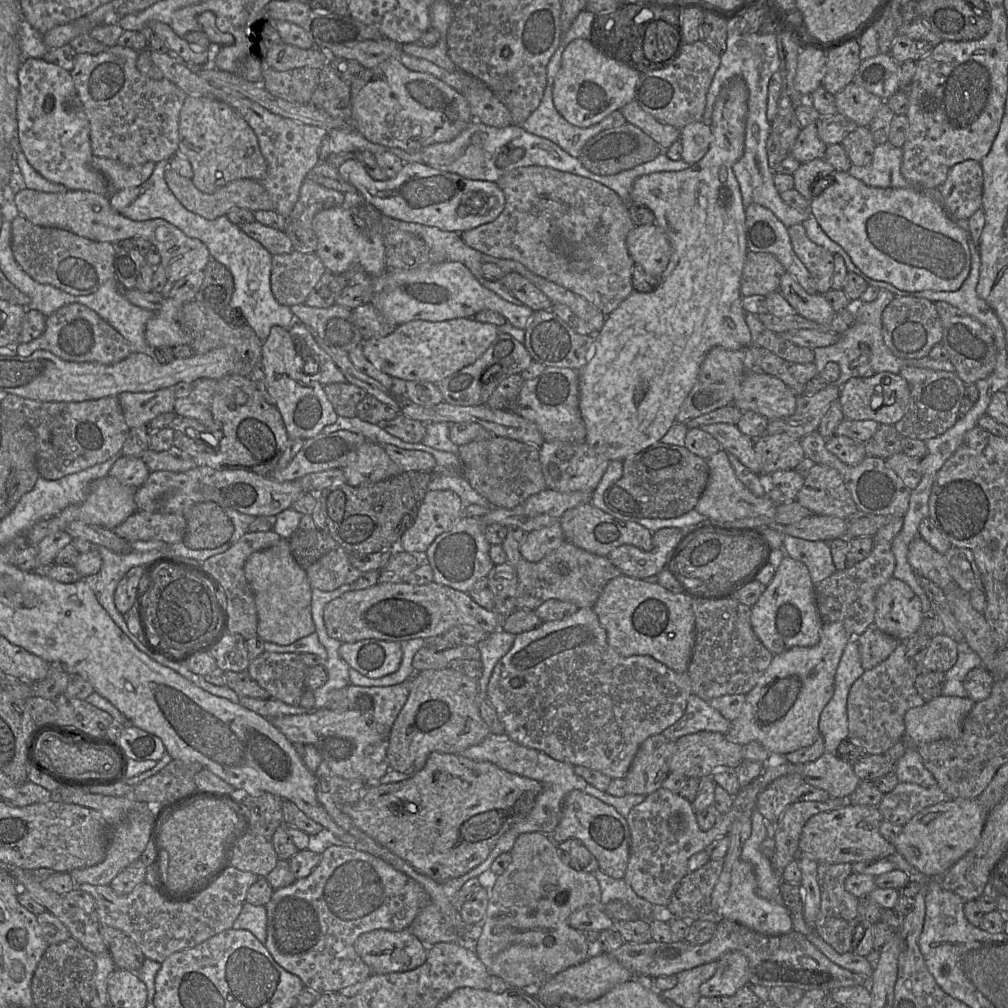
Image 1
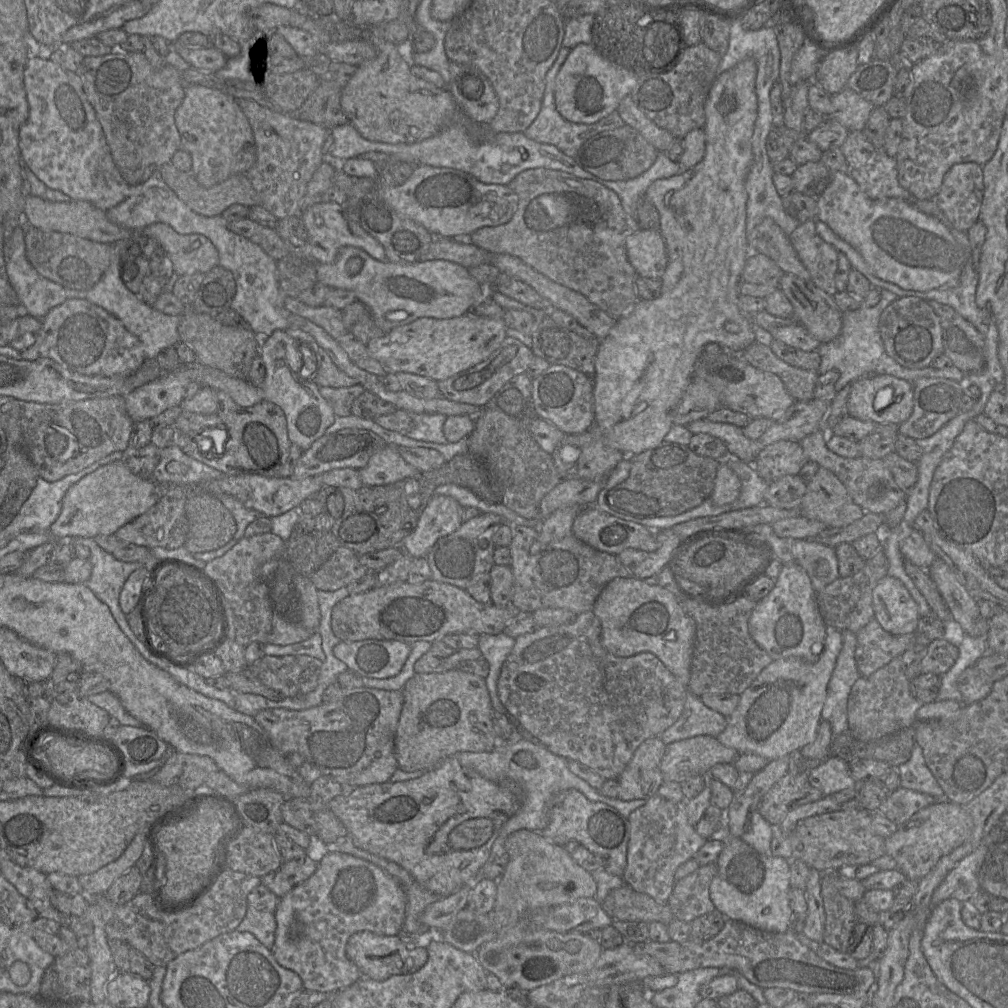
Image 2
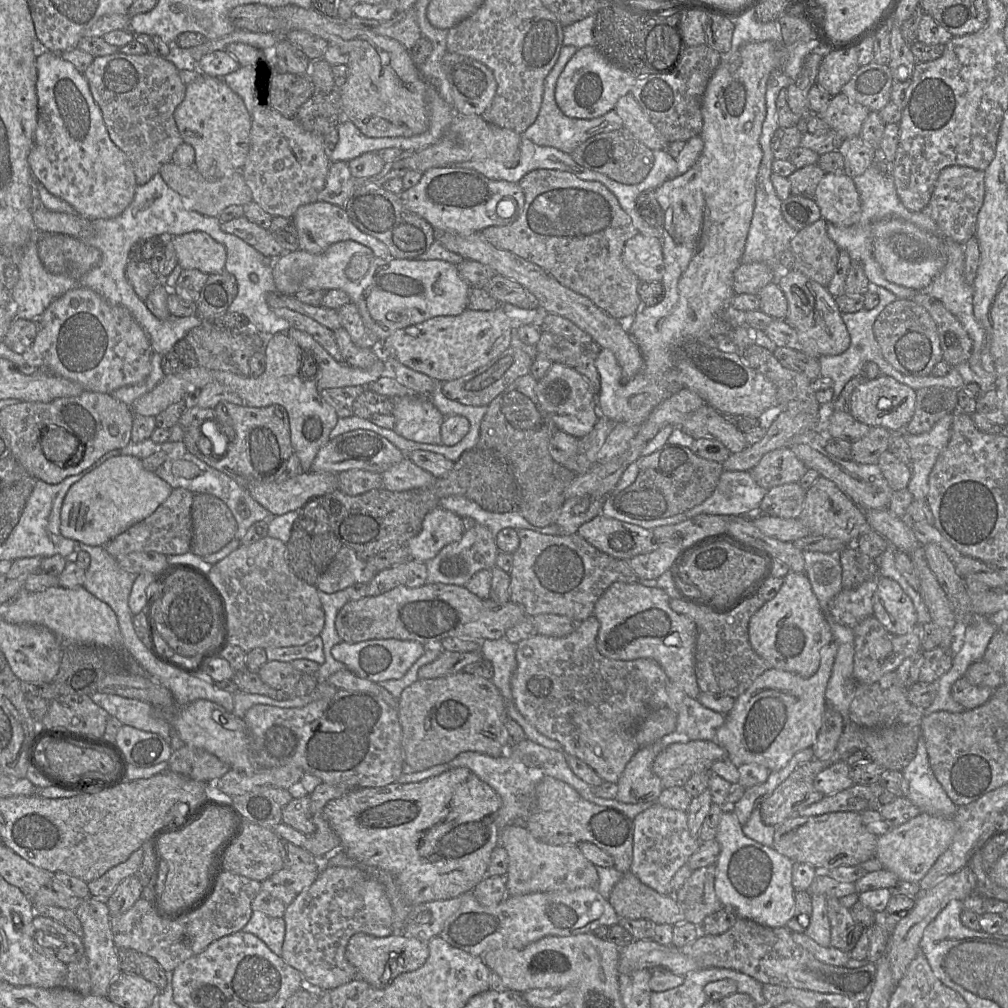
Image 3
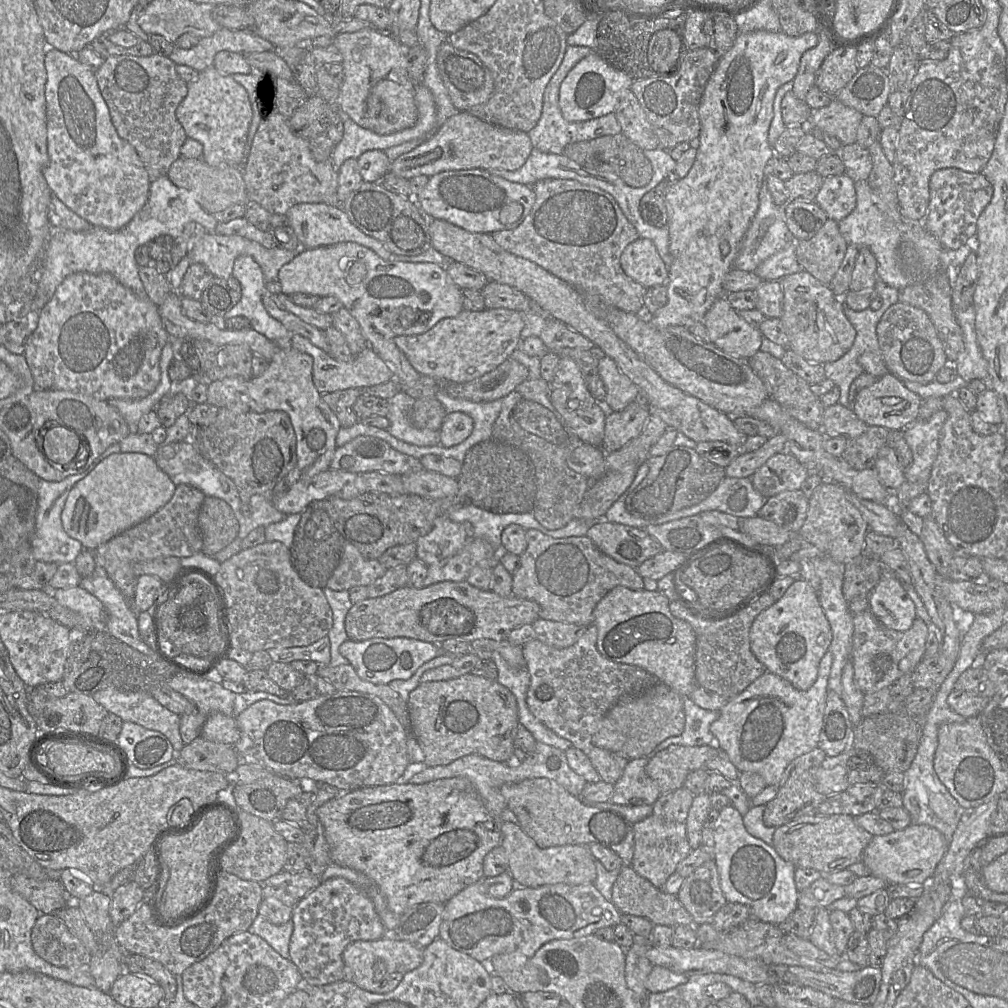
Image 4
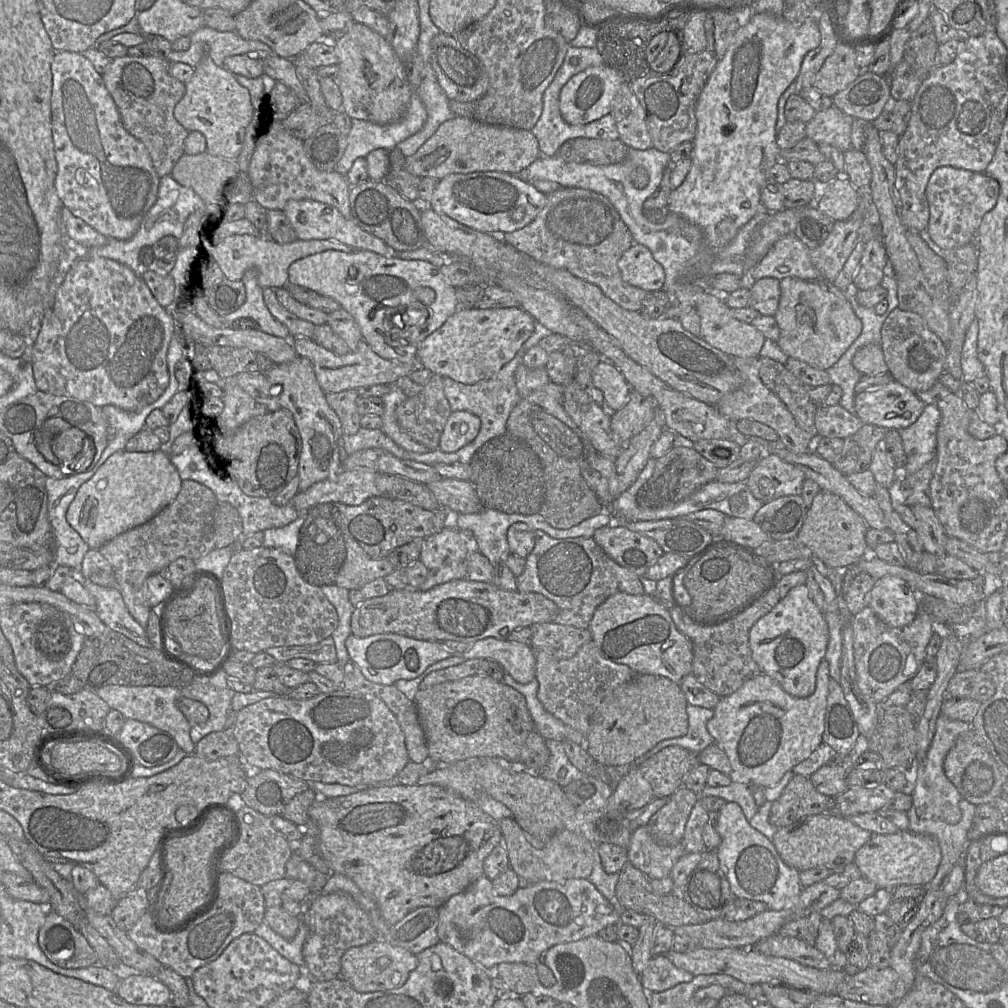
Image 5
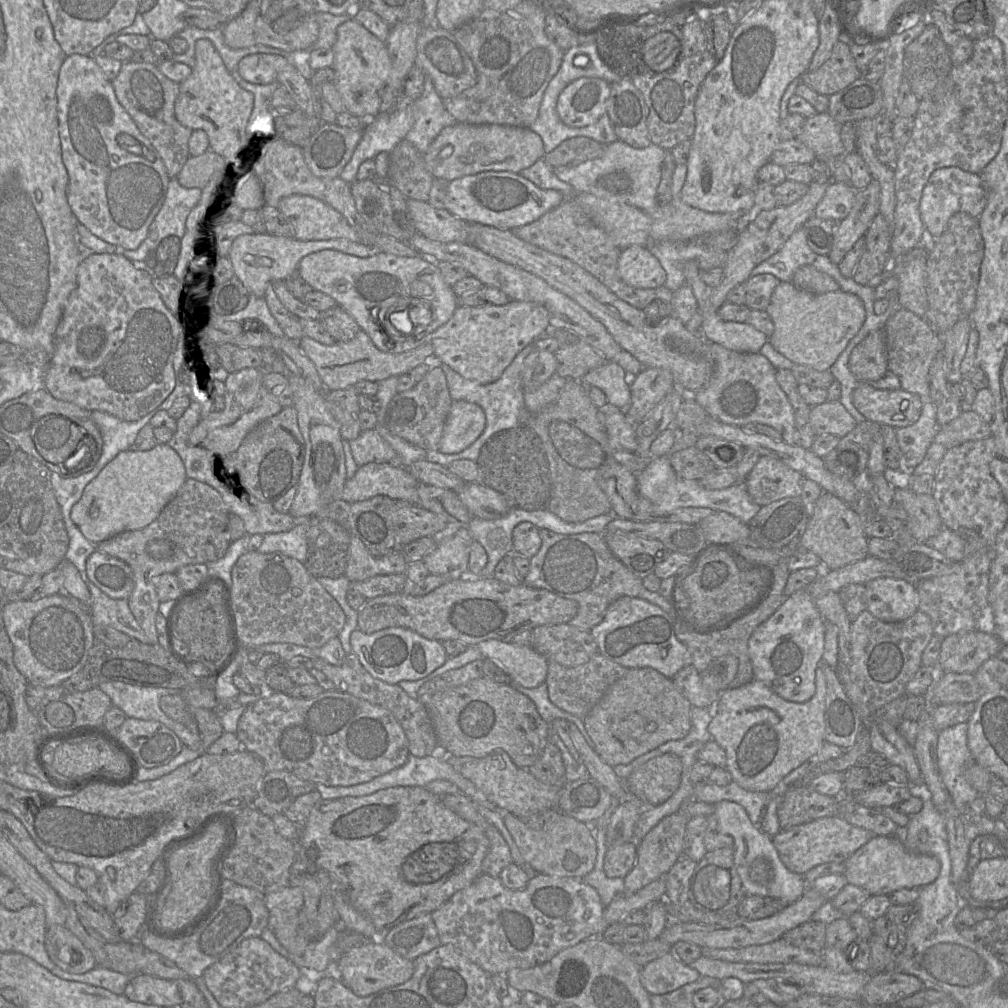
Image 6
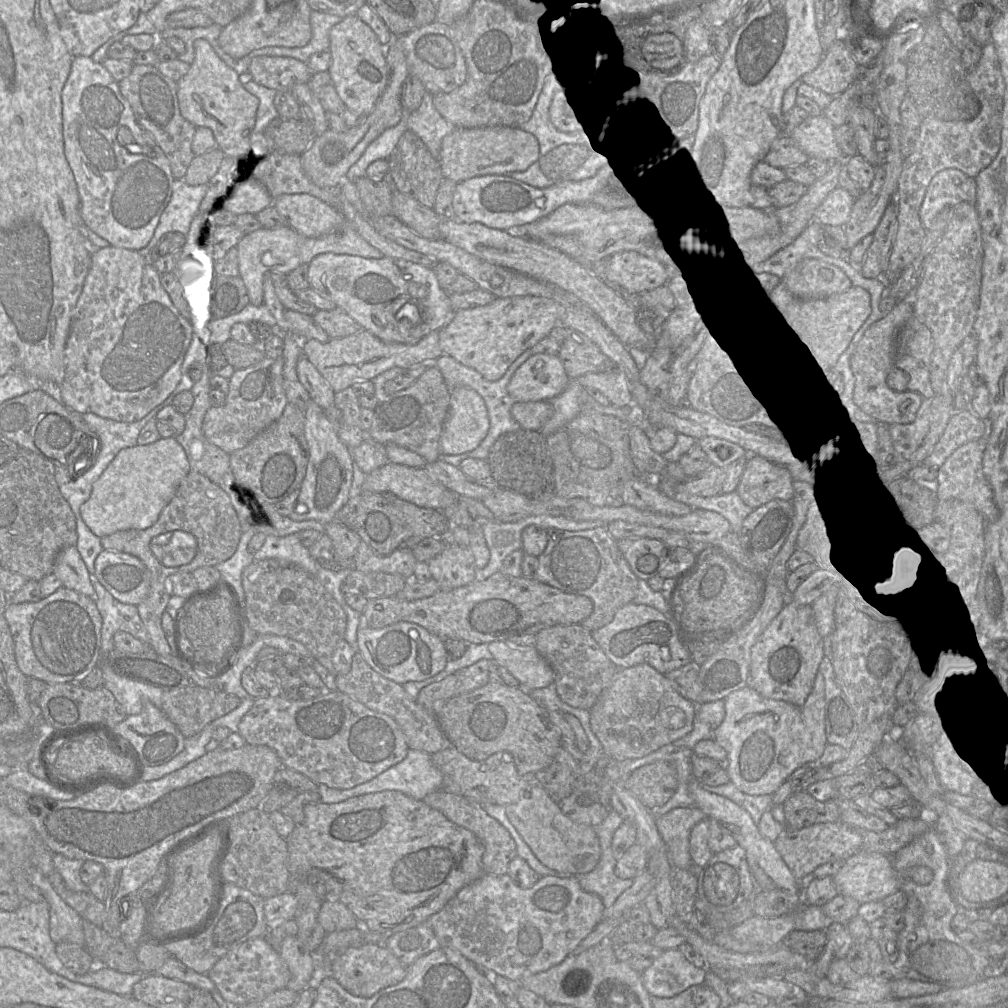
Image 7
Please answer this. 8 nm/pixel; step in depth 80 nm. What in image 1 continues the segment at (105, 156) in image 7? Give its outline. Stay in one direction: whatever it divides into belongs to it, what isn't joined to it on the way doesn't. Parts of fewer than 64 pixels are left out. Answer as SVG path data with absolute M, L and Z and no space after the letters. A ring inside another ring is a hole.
M28 58L22 62L18 70L18 80L18 141L28 163L46 180L61 184L67 190L90 191L103 196L110 196L112 191L108 180L91 166L93 153L90 141L90 125L70 72L56 64L46 62L42 58Z

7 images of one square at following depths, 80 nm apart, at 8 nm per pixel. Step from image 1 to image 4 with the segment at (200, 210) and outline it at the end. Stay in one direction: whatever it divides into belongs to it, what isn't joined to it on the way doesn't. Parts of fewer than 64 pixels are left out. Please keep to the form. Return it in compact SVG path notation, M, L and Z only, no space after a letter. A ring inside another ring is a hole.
M180 157L170 166L167 176L177 187L191 191L201 207L213 215L220 214L230 206L245 204L248 200L243 171L238 166L212 167L201 158L187 159Z

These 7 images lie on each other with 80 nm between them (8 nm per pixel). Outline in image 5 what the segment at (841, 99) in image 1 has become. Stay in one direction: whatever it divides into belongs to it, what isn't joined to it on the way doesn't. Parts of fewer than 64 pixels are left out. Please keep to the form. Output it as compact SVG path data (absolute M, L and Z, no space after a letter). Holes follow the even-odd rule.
M835 106L818 111L806 123L806 137L817 144L831 145L841 152L852 148L851 127L854 118L844 114Z

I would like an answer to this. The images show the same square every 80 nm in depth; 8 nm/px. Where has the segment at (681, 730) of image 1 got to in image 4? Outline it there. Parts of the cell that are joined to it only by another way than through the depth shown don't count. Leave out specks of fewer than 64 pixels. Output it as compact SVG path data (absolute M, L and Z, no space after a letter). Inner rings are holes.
M683 697L685 728L681 735L667 738L655 749L659 752L670 745L703 746L714 744L715 737L710 725L719 717L719 712L703 709L689 697Z

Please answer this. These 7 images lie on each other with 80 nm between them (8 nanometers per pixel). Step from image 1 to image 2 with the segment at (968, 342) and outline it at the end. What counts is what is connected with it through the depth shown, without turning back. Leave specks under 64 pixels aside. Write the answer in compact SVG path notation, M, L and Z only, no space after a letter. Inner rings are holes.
M927 302L940 319L944 354L965 375L981 371L985 364L984 336L951 306Z

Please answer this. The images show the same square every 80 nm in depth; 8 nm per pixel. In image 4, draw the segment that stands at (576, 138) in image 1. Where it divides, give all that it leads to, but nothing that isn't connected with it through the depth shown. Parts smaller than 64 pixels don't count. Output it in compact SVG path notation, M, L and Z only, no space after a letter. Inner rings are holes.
M567 46L563 60L545 87L543 94L542 110L536 125L527 132L534 148L545 153L562 154L566 145L574 142L591 140L605 135L621 133L621 126L616 119L614 112L610 112L598 118L569 122L564 119L559 108L559 88L568 72L584 57L594 52L585 46Z

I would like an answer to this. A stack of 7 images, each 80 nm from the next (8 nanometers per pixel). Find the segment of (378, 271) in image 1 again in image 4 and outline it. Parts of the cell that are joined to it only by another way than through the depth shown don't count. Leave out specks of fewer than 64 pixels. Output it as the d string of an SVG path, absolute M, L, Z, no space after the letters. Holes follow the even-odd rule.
M300 203L291 207L285 215L302 248L314 249L342 242L354 242L373 250L384 260L394 259L394 255L380 241L364 234L352 224L341 206L325 203Z

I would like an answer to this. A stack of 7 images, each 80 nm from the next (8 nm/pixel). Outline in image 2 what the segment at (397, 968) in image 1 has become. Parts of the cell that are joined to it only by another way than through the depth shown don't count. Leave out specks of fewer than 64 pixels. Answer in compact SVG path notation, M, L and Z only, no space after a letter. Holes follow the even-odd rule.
M360 931L349 938L346 955L359 968L362 978L382 981L395 975L411 974L422 968L428 958L427 945L428 942L418 941L412 934L386 936Z

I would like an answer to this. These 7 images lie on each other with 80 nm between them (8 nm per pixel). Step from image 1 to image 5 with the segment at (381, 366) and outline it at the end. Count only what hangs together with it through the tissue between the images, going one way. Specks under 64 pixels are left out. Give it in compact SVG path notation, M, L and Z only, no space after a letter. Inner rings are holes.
M521 307L459 308L417 346L418 365L463 384L476 384L497 374L532 335L535 319Z

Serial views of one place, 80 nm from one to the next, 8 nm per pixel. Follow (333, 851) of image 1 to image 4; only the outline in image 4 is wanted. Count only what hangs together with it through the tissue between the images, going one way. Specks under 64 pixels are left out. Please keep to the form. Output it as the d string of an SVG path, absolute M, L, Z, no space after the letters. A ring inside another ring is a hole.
M341 877L321 882L318 887L298 901L292 908L291 921L293 932L289 943L289 959L298 968L303 983L307 984L308 988L316 988L345 978L342 954L350 943L357 940L377 940L387 935L372 901L358 887Z

